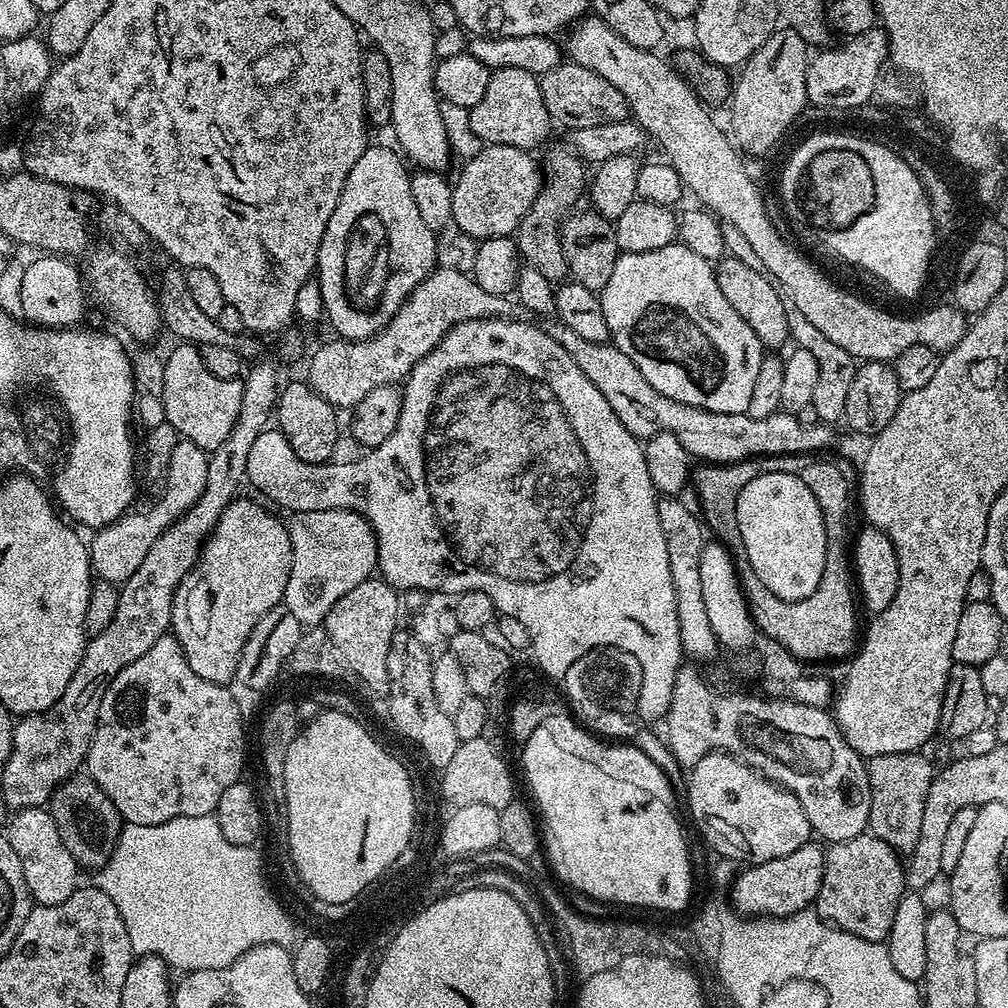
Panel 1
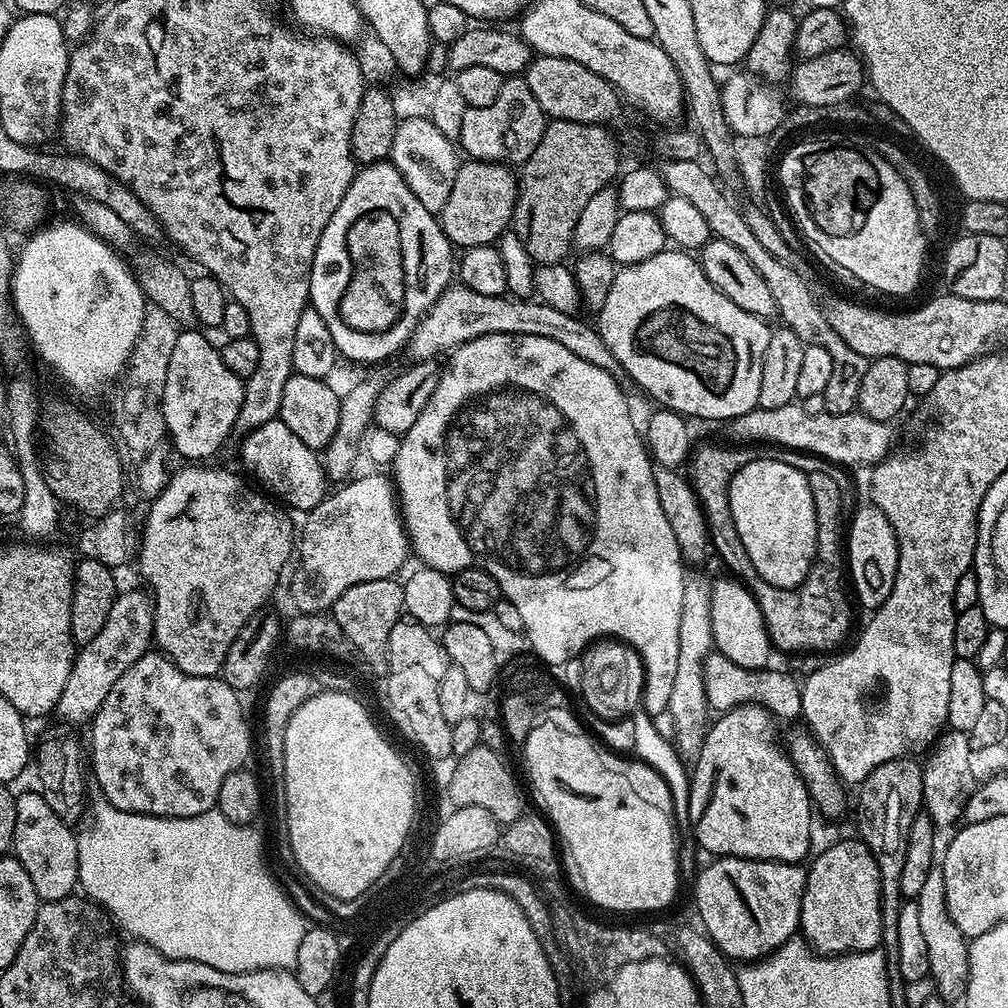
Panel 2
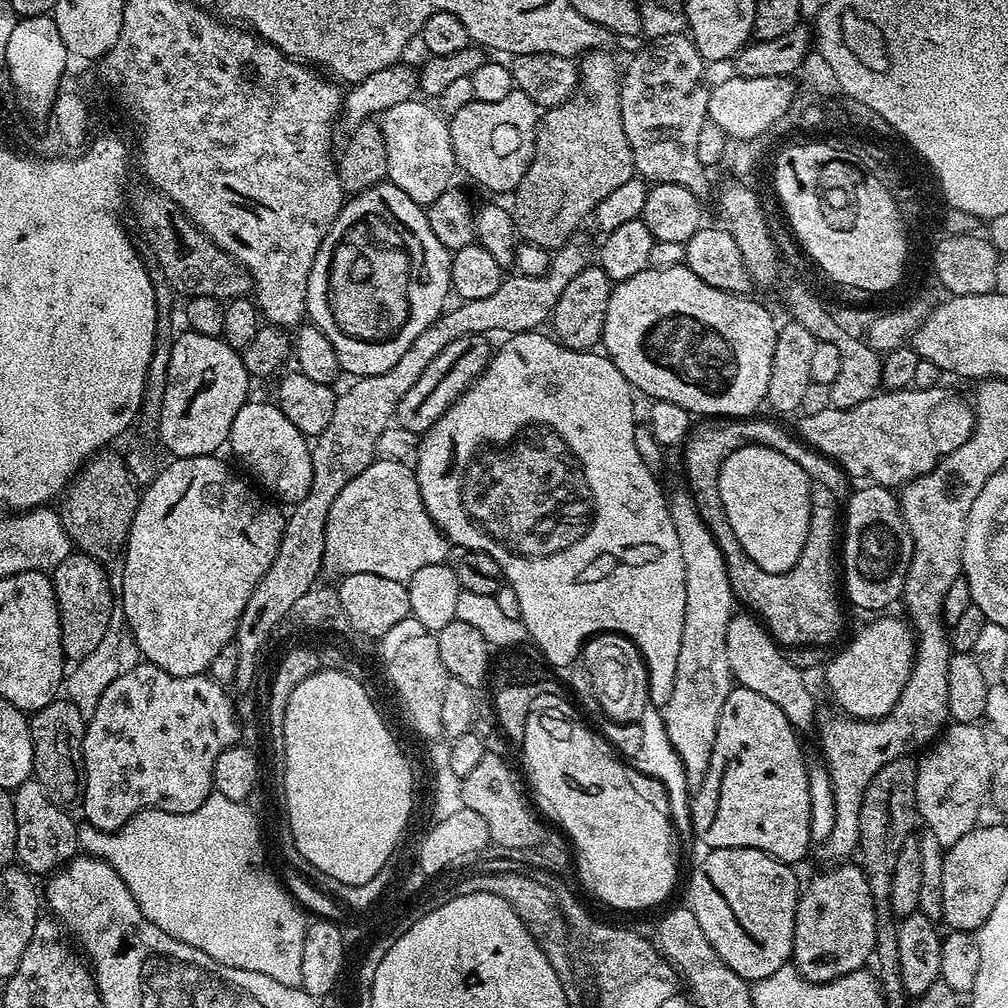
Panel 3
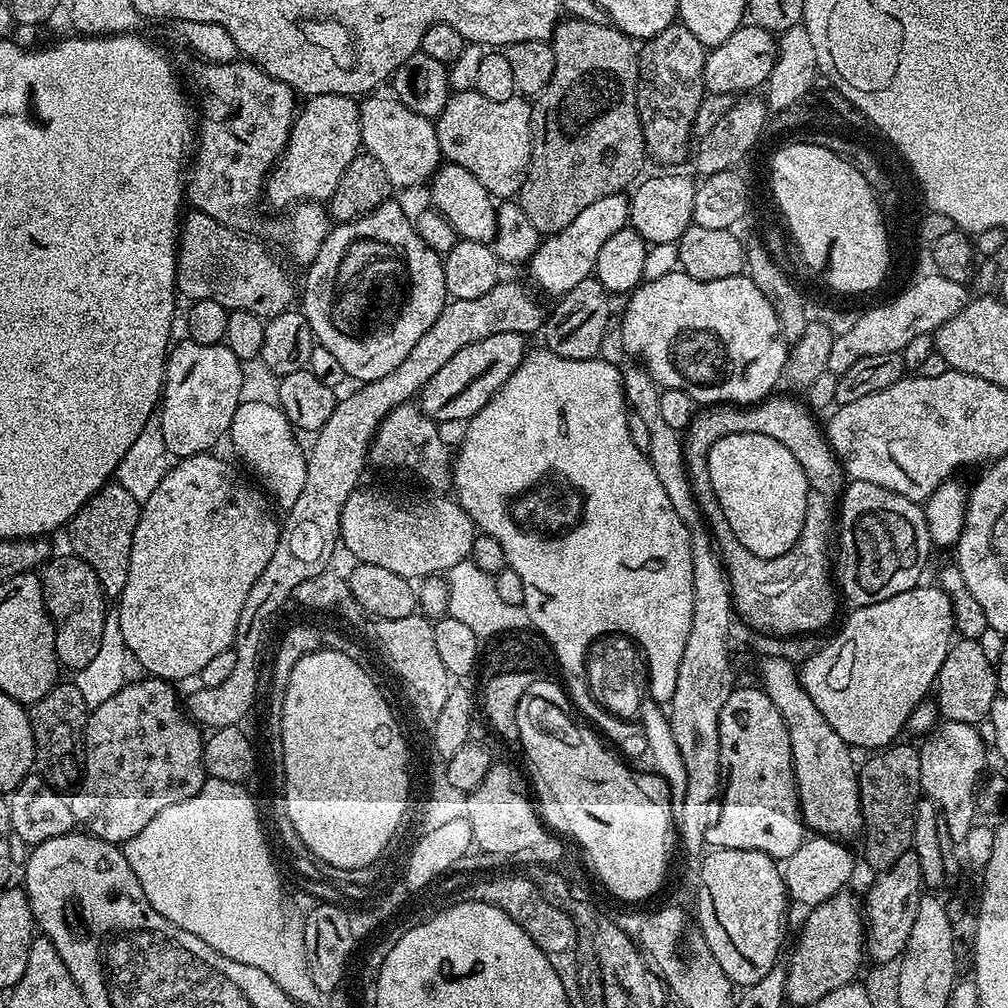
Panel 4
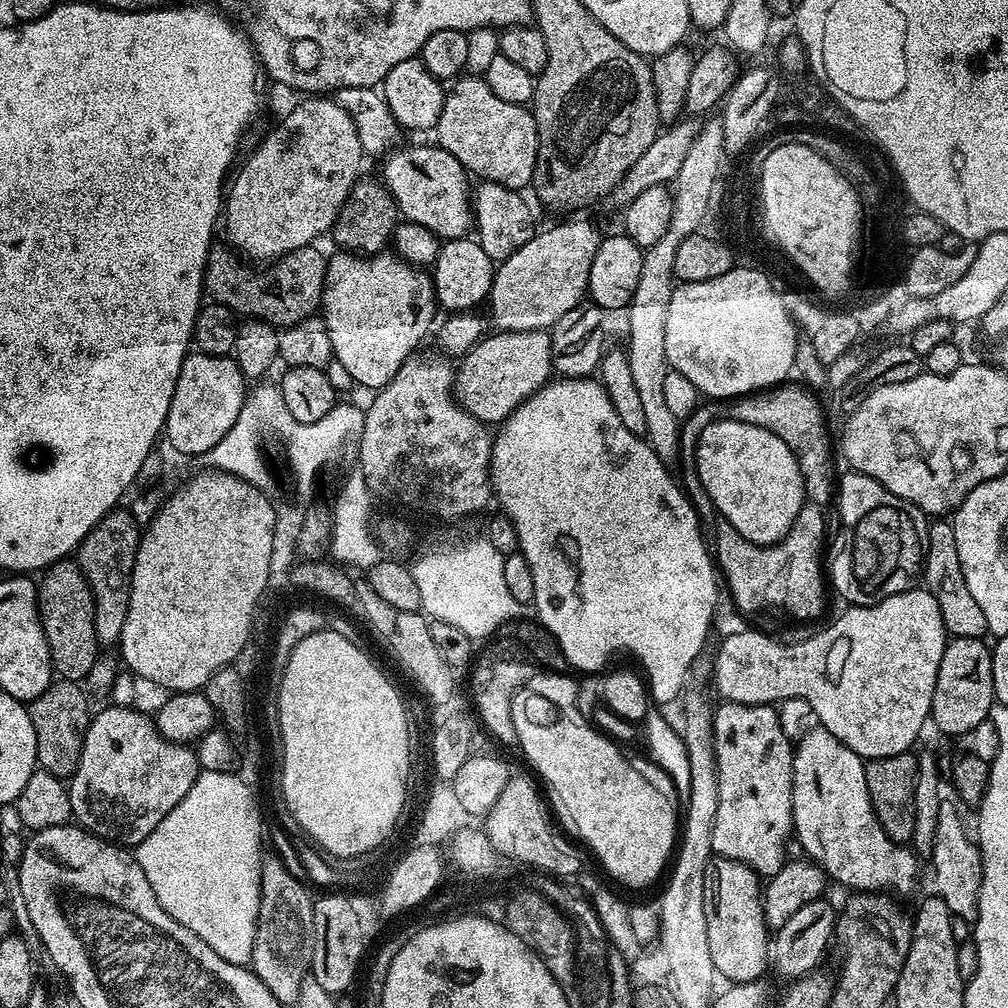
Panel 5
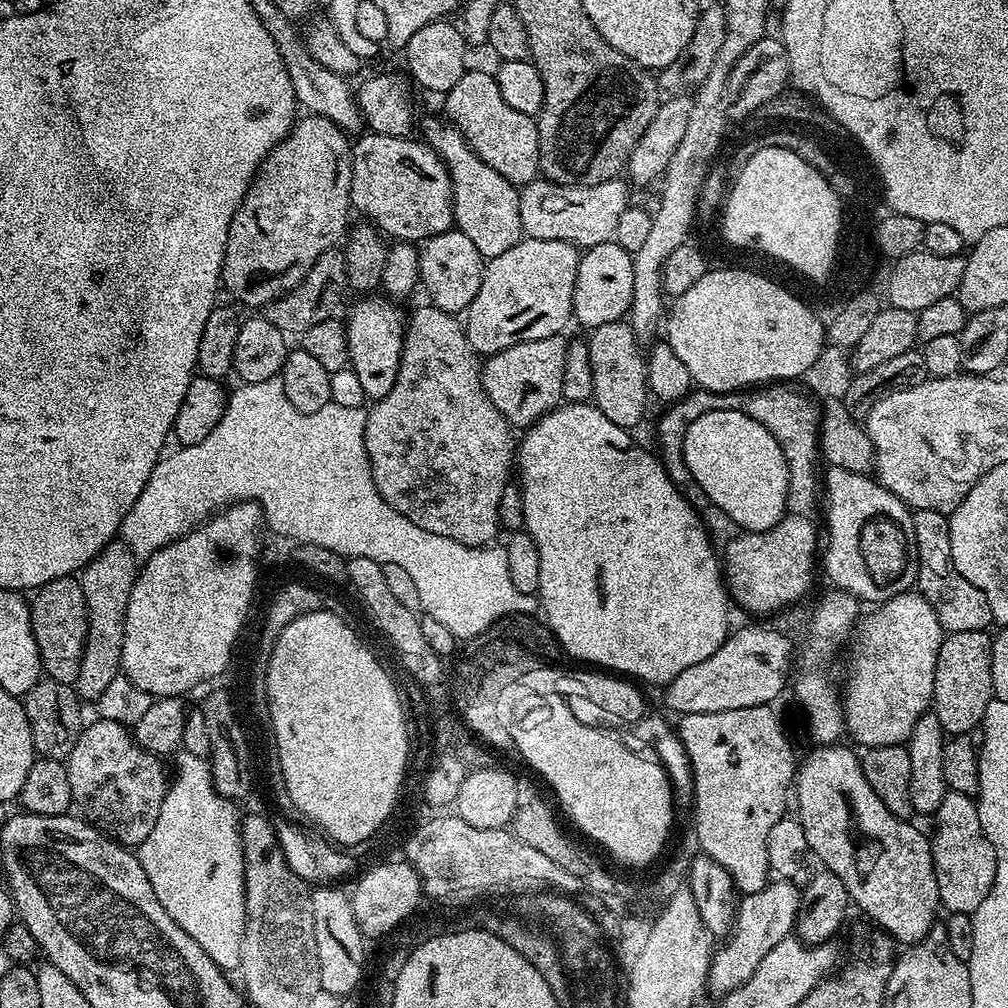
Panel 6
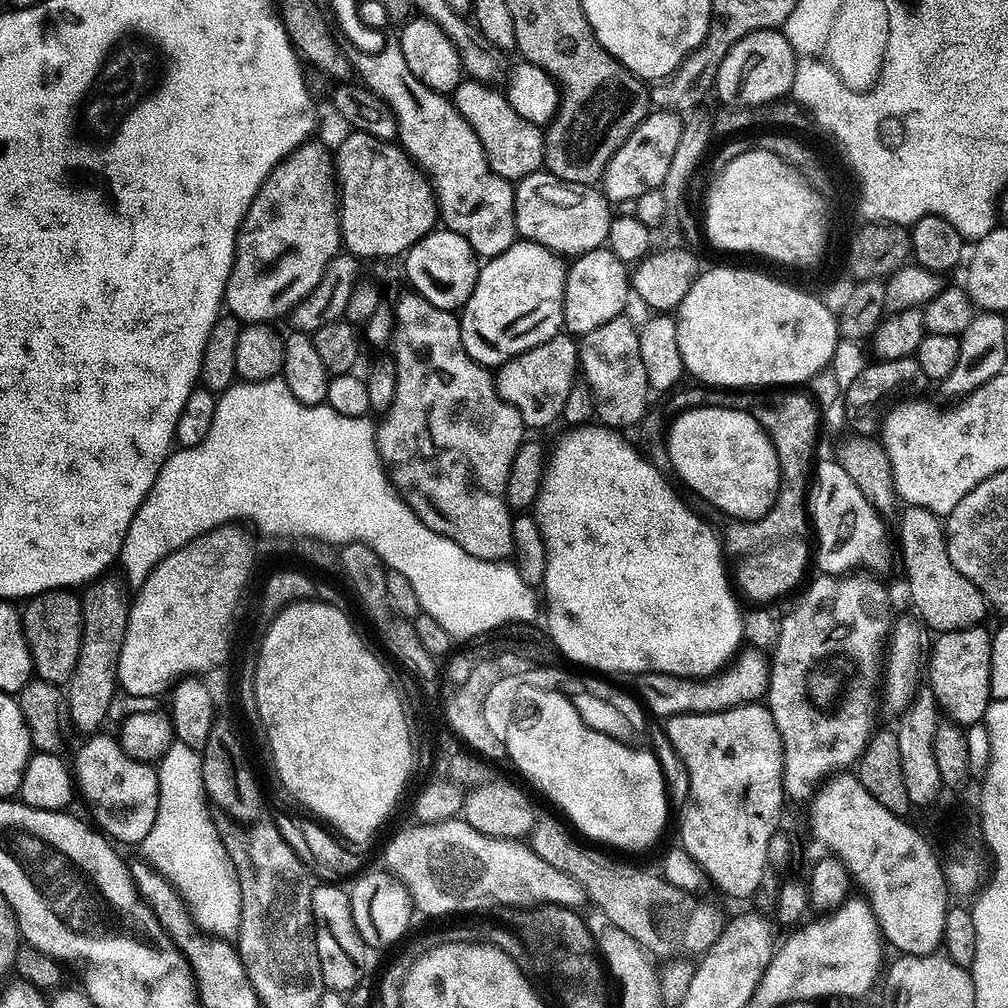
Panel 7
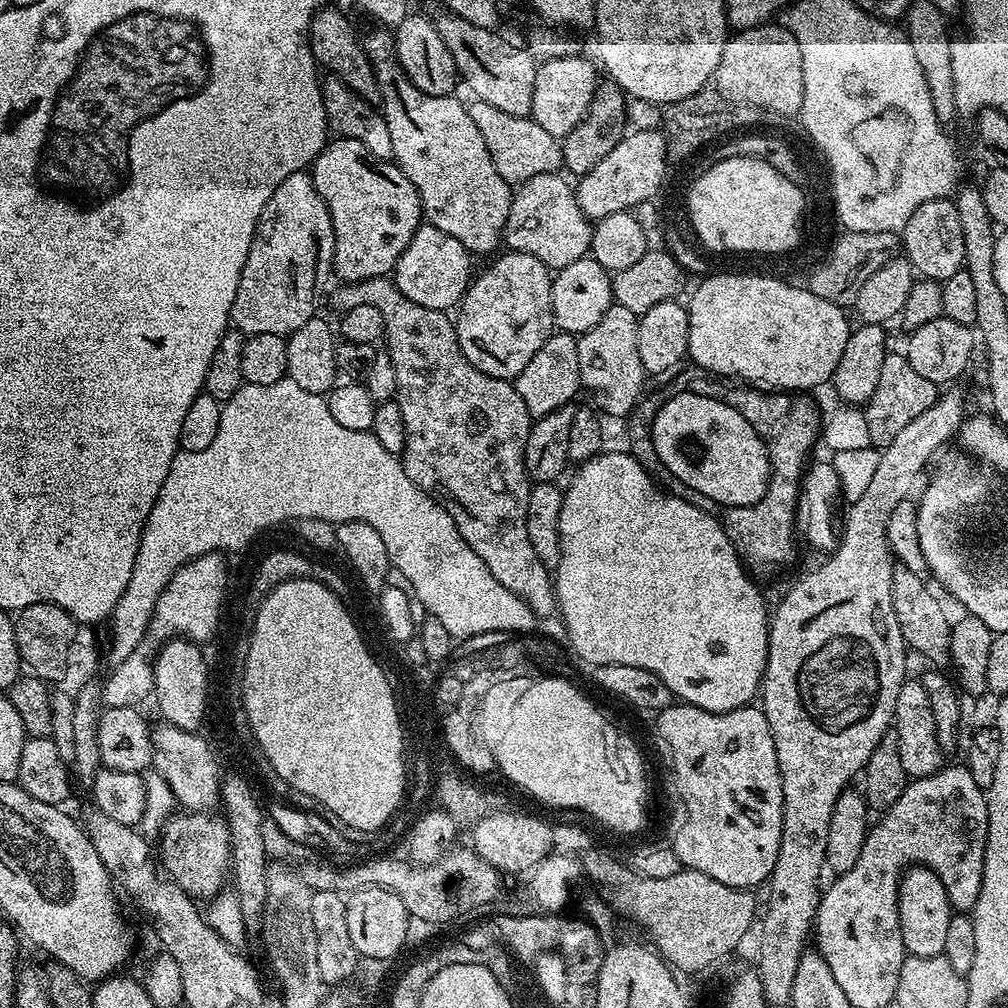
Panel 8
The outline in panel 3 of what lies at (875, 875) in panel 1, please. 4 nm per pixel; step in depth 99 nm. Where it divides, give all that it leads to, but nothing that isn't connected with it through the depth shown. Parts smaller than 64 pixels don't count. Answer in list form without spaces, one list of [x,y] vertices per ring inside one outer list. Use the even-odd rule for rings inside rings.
[[[840,862],[828,866],[808,885],[803,885],[800,899],[796,901],[791,963],[800,971],[802,978],[815,984],[825,984],[851,972],[861,971],[867,965],[864,963],[871,961],[876,951],[876,907],[870,894],[870,882],[866,882],[863,867],[859,863],[852,863]]]

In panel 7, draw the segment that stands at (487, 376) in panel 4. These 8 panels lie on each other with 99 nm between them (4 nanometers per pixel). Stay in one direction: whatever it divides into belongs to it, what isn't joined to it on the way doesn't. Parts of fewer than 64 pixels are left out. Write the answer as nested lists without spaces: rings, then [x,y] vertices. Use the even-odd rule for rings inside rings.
[[[561,334],[501,364],[494,376],[496,389],[522,414],[525,429],[544,428],[563,417],[566,398],[570,398],[572,387],[578,382],[579,362],[577,341],[571,335]]]

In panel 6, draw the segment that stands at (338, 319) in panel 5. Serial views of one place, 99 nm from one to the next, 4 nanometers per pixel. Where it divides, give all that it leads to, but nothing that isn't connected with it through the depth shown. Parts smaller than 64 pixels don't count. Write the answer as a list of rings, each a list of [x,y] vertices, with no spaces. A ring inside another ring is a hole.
[[[372,294],[360,298],[346,315],[350,367],[362,382],[367,399],[372,402],[386,398],[396,381],[406,331],[405,313],[400,313],[396,308],[399,307],[393,301]]]

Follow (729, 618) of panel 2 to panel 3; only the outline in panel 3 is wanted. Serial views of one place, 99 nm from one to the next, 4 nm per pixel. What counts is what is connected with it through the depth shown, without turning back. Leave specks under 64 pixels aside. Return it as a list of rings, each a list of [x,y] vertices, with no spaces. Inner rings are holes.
[[[733,614],[730,624],[726,626],[726,659],[730,662],[732,679],[739,687],[755,690],[757,694],[763,694],[765,698],[770,698],[782,714],[786,714],[792,727],[803,730],[817,723],[816,700],[812,697],[810,689],[804,685],[804,676],[795,668],[788,664],[788,660],[783,656],[781,645],[773,640],[767,628],[760,623],[755,615],[740,616]]]

